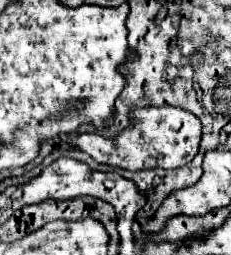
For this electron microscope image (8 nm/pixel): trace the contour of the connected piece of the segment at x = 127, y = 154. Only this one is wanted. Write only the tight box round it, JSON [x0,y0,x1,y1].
[70,106,202,170]

